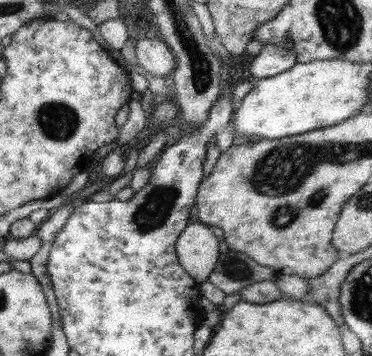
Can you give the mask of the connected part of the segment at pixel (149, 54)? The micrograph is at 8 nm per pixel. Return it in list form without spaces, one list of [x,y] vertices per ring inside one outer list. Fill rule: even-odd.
[[[158,37],[139,39],[135,45],[135,53],[138,65],[141,65],[147,73],[167,80],[167,84],[170,83],[171,73],[175,71],[178,61],[175,60],[173,50],[163,39]]]

